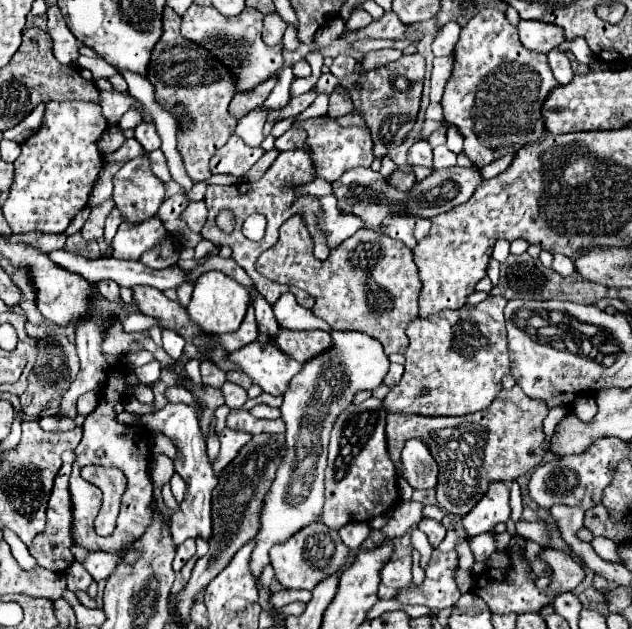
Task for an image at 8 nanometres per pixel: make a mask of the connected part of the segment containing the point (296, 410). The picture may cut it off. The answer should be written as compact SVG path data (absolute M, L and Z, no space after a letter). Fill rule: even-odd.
M330 331L332 347L308 359L302 371L290 381L284 403L280 407L282 421L286 423L286 461L278 467L274 485L262 509L262 525L256 535L252 553L252 569L258 579L268 565L268 551L278 541L294 535L302 525L310 525L320 515L324 505L324 469L330 443L330 431L338 415L352 405L352 399L362 389L376 389L390 367L390 361L378 339L362 331Z

